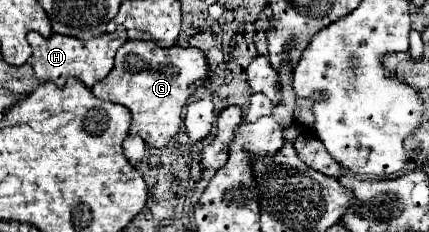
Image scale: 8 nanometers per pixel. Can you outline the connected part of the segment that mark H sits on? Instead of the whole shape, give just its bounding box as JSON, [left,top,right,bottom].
[27,27,127,87]

